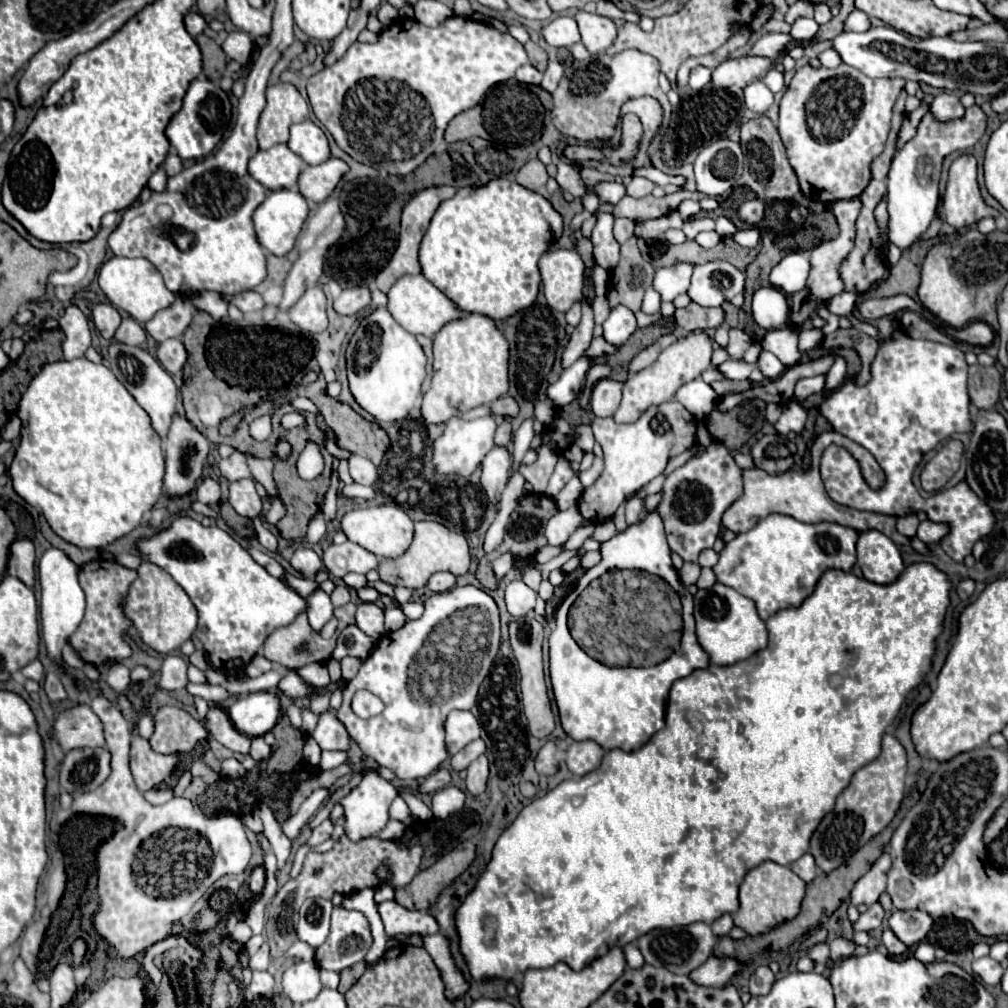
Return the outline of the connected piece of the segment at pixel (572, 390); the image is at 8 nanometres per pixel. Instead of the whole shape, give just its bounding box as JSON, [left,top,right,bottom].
[545,357,591,409]

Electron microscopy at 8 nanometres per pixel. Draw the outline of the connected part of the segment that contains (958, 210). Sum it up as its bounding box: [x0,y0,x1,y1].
[943,155,991,229]

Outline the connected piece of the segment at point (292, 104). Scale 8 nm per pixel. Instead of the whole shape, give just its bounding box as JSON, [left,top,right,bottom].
[257,83,309,149]

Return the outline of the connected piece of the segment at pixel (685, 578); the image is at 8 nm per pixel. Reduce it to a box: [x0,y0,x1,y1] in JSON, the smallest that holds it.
[679,563,701,587]

